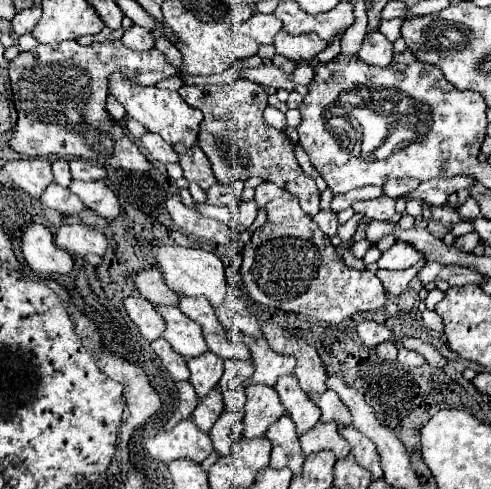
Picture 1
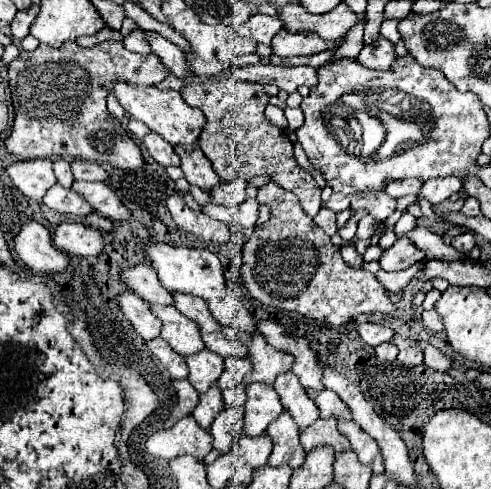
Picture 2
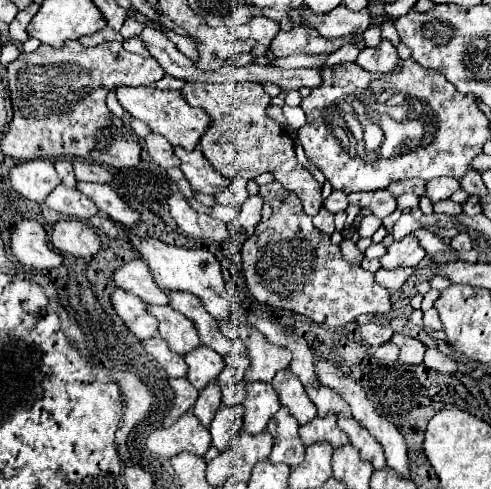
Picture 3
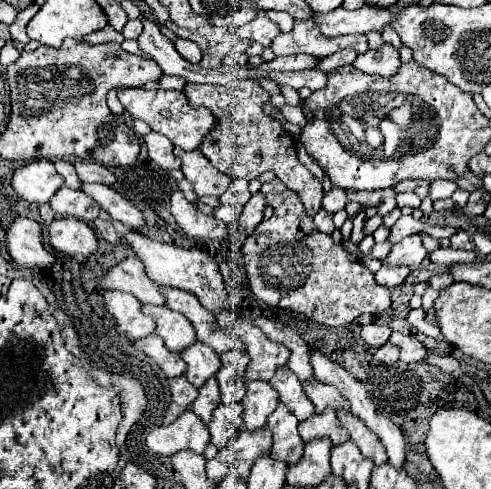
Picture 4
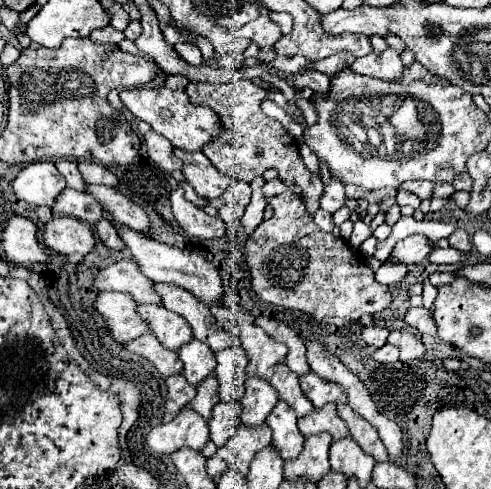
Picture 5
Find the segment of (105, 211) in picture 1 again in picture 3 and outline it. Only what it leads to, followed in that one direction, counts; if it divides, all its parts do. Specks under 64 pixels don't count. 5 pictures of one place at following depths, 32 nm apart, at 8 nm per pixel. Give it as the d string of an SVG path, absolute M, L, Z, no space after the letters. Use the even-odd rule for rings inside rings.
M78 182L76 190L84 192L96 204L96 208L102 214L106 214L112 222L120 222L120 224L126 224L126 226L132 226L132 224L138 222L138 214L134 210L130 210L128 204L108 184Z

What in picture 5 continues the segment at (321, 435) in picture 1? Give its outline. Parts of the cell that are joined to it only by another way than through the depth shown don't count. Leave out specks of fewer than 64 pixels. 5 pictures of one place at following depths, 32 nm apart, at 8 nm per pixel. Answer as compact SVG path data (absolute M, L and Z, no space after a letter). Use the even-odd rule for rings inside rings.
M326 404L324 408L304 416L302 420L298 420L298 428L304 438L316 436L320 432L328 432L330 436L334 436L334 440L348 438L348 428L336 414L336 404Z

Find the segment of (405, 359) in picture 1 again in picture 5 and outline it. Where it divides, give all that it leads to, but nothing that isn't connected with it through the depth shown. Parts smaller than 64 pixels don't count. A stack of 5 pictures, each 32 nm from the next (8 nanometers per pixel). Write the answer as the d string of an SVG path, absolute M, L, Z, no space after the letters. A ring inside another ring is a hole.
M390 332L388 340L394 340L394 344L400 348L399 360L402 360L402 362L410 362L410 360L424 358L426 348L414 336L408 336L408 334L402 334L402 332Z

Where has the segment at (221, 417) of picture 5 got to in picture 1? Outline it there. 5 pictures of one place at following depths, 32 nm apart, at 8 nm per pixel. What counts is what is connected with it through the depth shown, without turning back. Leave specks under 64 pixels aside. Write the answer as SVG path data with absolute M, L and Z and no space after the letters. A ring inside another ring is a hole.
M222 412L210 430L214 450L220 456L228 456L242 440L242 412Z

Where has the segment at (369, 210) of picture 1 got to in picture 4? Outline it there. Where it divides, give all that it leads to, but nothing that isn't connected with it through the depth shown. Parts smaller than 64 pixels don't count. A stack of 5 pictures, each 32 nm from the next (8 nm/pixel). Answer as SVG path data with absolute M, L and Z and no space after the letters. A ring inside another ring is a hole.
M392 188L374 190L374 192L352 192L352 190L348 190L348 200L358 202L362 206L376 208L376 214L382 218L396 208L396 194Z

